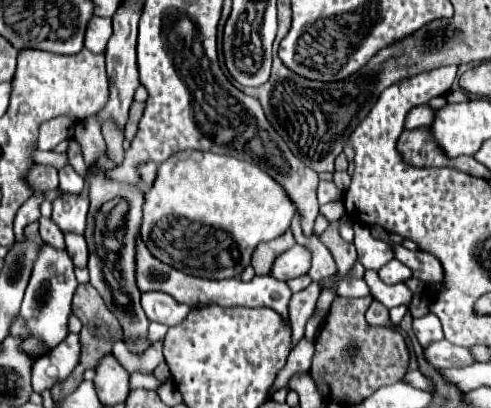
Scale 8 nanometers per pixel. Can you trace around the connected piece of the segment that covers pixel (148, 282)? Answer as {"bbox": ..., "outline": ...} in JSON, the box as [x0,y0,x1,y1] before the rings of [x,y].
{"bbox":[135,236,291,316],"outline":[[[137,236],[137,246],[135,246],[135,278],[137,278],[139,292],[151,292],[151,290],[167,292],[175,300],[179,300],[181,304],[187,304],[189,308],[211,306],[211,304],[217,304],[217,306],[249,306],[249,308],[267,306],[267,308],[273,308],[279,314],[287,316],[287,304],[289,304],[289,298],[291,298],[291,290],[289,290],[287,282],[277,280],[273,276],[255,276],[251,282],[243,282],[243,280],[237,280],[237,278],[207,280],[207,278],[187,276],[187,274],[179,272],[177,268],[167,266],[161,260],[157,260],[147,250],[141,236]]]}

